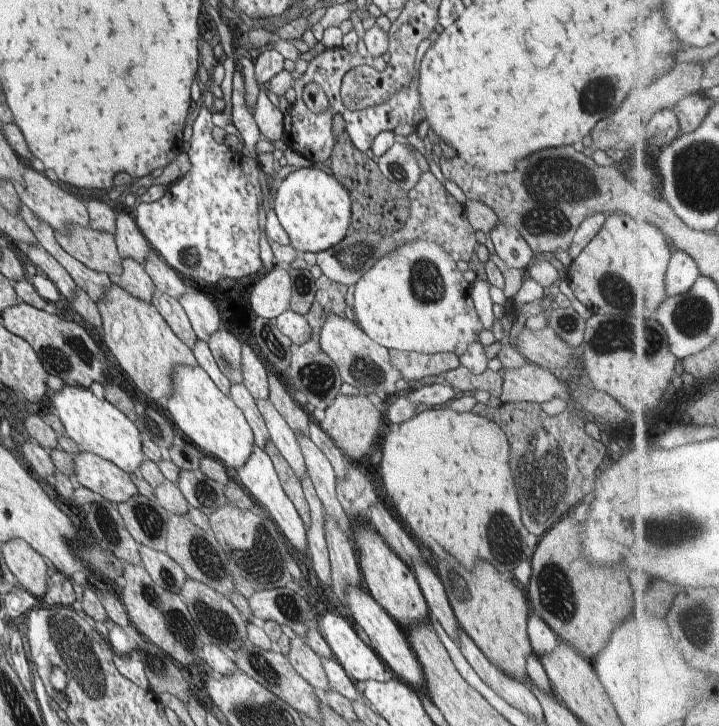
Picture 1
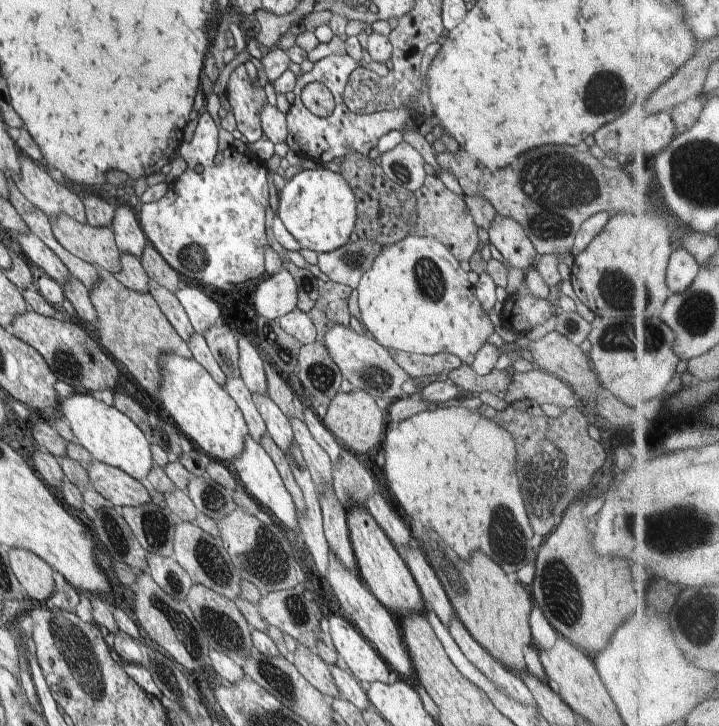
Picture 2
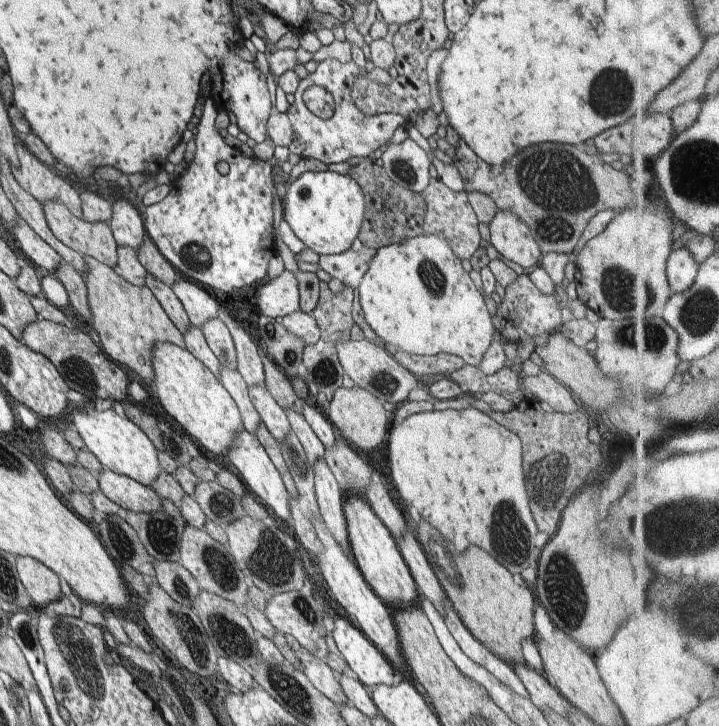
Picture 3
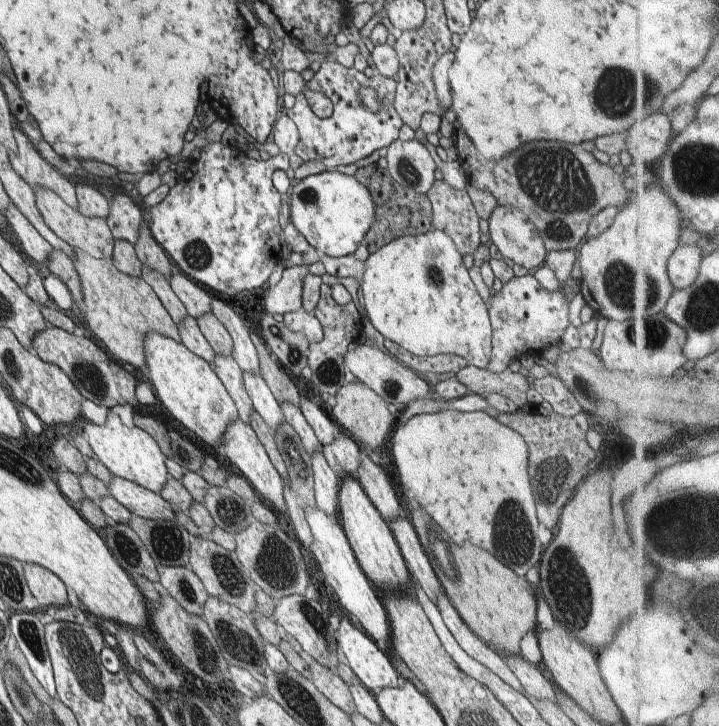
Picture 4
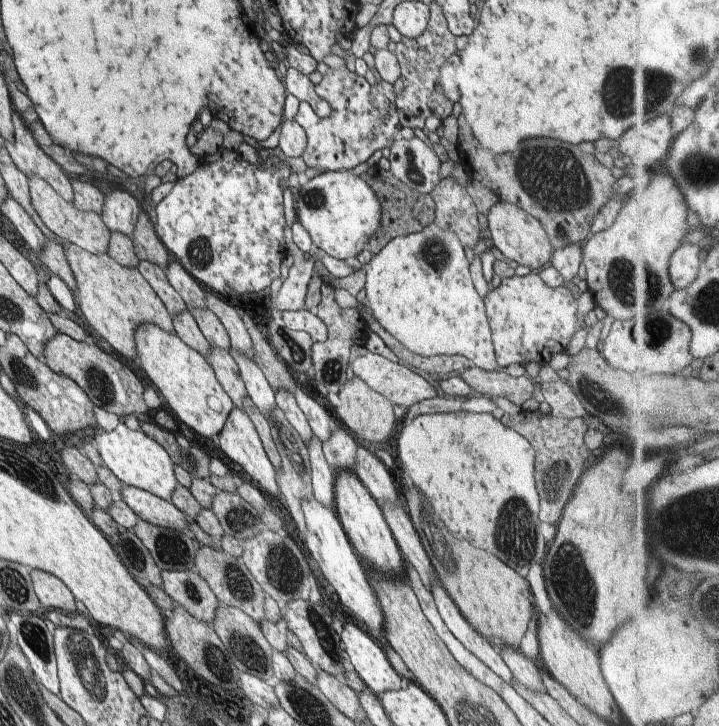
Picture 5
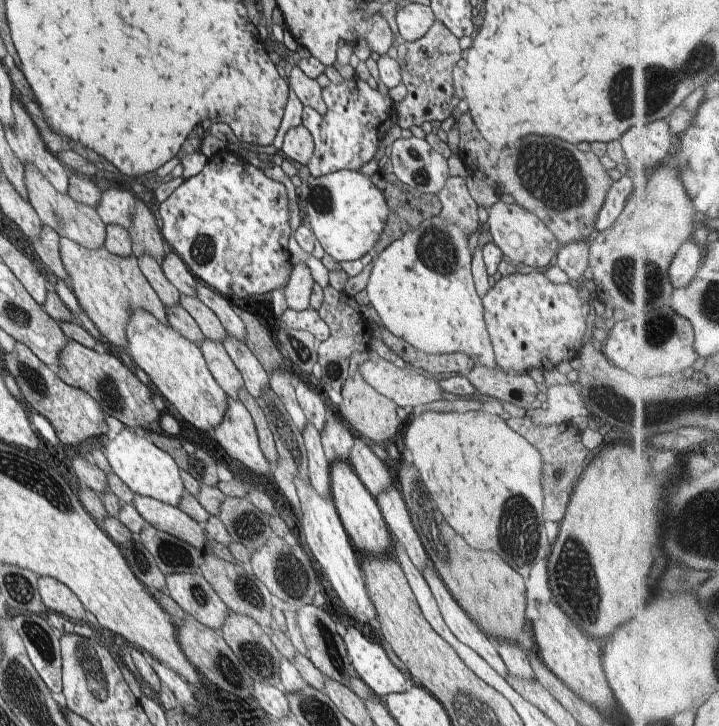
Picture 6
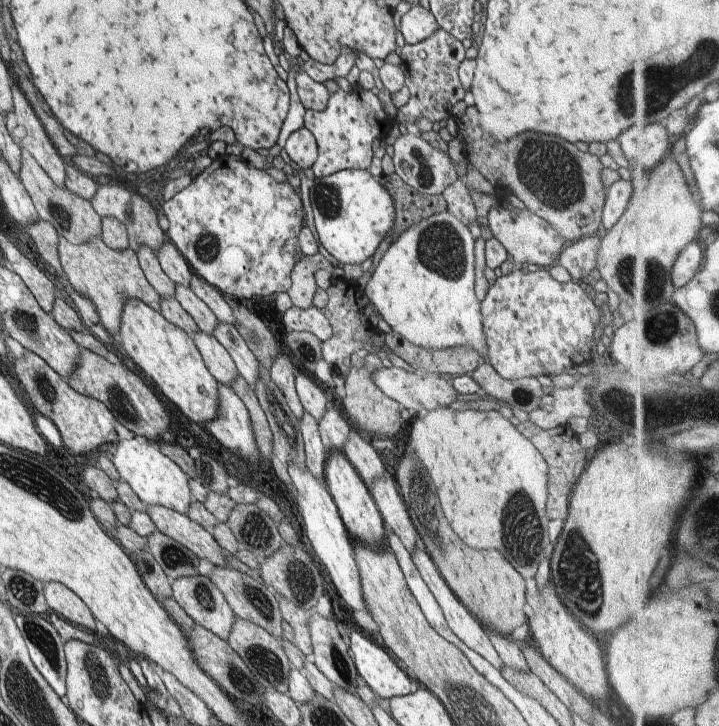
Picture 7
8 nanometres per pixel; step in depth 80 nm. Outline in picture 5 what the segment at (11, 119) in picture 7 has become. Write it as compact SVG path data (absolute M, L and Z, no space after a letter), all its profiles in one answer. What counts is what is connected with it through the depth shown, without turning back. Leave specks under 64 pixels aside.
M13 109L12 120L13 138L5 141L5 145L16 166L28 178L31 174L43 178L65 201L72 203L73 186L64 169L42 151L16 109Z

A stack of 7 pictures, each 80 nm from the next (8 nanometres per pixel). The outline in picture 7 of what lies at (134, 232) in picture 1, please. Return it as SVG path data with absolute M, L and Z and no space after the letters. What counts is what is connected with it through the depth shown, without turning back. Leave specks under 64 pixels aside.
M102 184L90 202L100 218L116 218L122 224L132 212L132 194L118 184Z

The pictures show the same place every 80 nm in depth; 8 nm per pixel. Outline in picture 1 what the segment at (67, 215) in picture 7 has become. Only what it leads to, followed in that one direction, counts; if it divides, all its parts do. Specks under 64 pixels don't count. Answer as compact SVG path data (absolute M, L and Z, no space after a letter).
M68 225L67 229L56 231L54 233L58 244L60 244L70 256L77 258L88 268L101 273L106 273L107 275L122 274L123 259L118 252L115 236L112 233L94 230L90 226L83 227L80 225Z

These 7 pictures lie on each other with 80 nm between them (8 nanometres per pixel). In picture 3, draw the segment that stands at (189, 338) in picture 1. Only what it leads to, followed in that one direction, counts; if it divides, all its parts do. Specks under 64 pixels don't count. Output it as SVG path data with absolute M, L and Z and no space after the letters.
M147 272L145 278L145 285L154 293L174 326L184 334L191 322L186 309L180 299L174 294L172 287L164 284L162 280L156 279L152 273Z

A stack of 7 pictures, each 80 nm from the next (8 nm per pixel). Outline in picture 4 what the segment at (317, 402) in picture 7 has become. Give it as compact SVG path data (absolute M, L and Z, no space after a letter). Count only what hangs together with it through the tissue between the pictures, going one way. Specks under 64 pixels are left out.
M301 396L299 407L301 408L304 418L315 432L316 438L323 444L330 444L334 439L340 427L331 418L329 411L310 398Z

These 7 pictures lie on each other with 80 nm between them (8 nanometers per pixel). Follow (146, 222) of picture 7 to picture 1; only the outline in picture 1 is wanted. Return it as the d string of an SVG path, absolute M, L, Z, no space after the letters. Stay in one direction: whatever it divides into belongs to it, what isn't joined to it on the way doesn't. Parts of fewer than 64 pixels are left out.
M150 248L142 265L155 288L164 295L170 295L179 300L180 296L188 291L184 280L154 249Z

